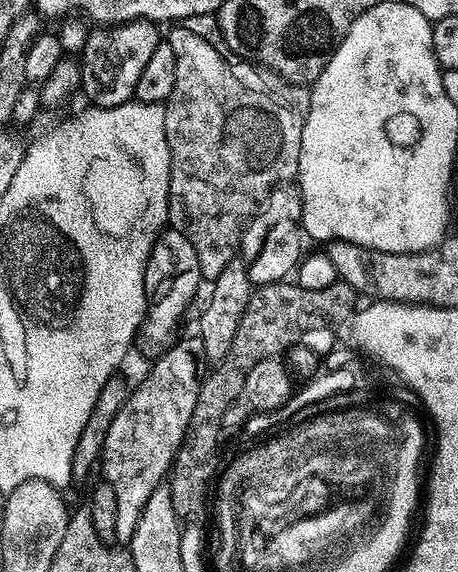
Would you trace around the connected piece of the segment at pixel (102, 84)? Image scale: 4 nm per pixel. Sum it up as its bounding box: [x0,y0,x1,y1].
[80,19,160,108]

